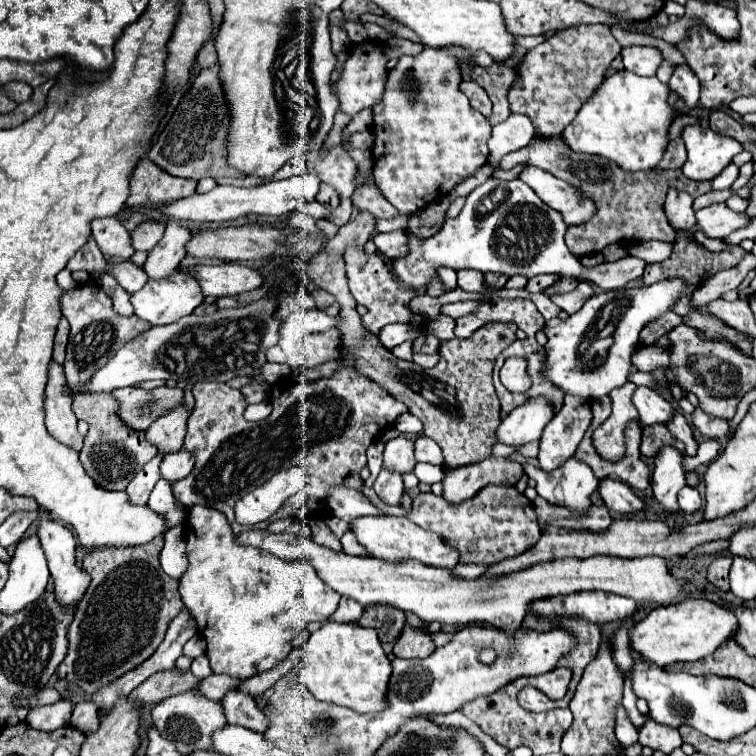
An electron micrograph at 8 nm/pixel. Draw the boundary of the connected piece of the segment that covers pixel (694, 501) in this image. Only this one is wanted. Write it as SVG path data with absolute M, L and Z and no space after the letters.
M682 487L680 495L678 495L678 505L684 513L696 513L702 507L702 497L700 497L698 489Z

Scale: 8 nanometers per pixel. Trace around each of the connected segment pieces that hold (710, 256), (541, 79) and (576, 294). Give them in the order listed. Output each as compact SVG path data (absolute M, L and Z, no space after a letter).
M678 233L678 241L676 241L676 247L672 249L672 255L666 261L662 261L662 263L654 263L654 265L650 263L646 267L646 271L644 271L644 275L642 275L642 281L644 281L644 285L652 285L652 283L656 283L660 279L674 279L676 275L688 279L688 283L692 283L692 287L682 293L672 310L674 313L684 316L692 310L691 299L694 291L698 289L696 285L702 285L706 279L710 279L712 275L716 275L722 269L736 267L742 261L744 255L746 255L746 251L742 247L726 247L720 253L710 253L708 249L702 249L694 241L690 241L684 233Z
M576 25L558 31L554 37L534 47L516 69L518 79L508 95L510 111L530 117L538 133L560 137L564 127L572 123L580 111L582 103L596 93L604 81L606 69L620 49L620 43L606 25Z
M580 281L580 285L578 285L574 291L562 293L562 295L554 295L552 301L554 301L560 309L564 309L568 315L572 315L576 309L582 307L582 303L584 303L592 293L594 293L594 289L590 287L590 283Z

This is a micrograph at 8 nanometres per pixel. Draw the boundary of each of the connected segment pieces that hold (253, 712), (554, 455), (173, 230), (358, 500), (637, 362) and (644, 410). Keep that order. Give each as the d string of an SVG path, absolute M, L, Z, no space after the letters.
M230 691L224 701L224 715L230 725L242 725L246 729L264 733L270 727L270 719L256 707L254 697L240 693L240 691Z
M566 395L562 409L546 425L540 439L538 461L544 471L562 467L576 451L592 421L592 411L586 399Z
M168 223L160 243L148 253L144 271L150 279L164 279L172 275L186 255L186 243L192 239L192 231L186 225Z
M332 487L328 507L332 515L344 521L352 521L360 515L382 515L382 511L376 505L372 505L364 493L358 493L350 487Z
M652 343L652 345L638 345L634 355L632 355L632 367L642 372L650 372L657 368L664 370L665 378L674 385L676 379L669 369L670 366L670 350L664 347L664 343Z
M638 387L632 397L640 419L644 425L656 425L656 423L668 423L672 415L676 415L676 407L672 401L668 401L664 395L648 389L648 387Z

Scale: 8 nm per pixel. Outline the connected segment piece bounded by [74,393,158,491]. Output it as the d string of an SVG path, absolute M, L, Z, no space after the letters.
M76 395L74 413L78 419L90 423L88 435L84 437L84 447L80 451L80 461L98 487L104 487L106 491L124 491L134 479L136 471L140 471L152 457L156 457L158 451L144 439L144 431L132 431L122 423L118 417L118 403L112 395Z

